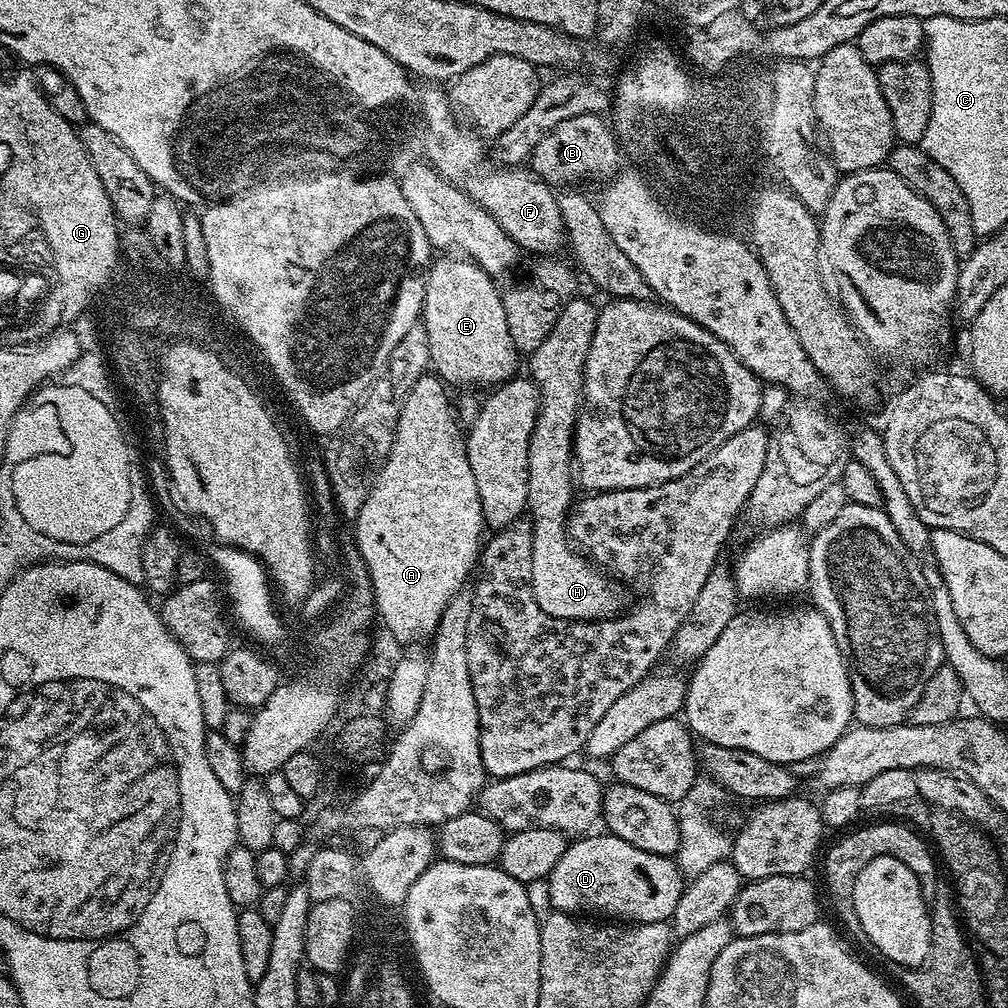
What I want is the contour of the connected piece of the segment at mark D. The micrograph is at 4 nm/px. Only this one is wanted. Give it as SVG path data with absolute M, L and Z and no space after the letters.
M588 834L583 838L573 839L562 854L562 858L558 858L552 873L546 877L551 907L557 912L569 914L580 914L583 913L583 908L593 908L594 911L604 915L601 917L615 918L620 922L659 924L667 921L672 915L674 906L678 906L678 898L684 893L686 883L675 859L638 850L638 846L630 846L630 842L611 834L596 835Z

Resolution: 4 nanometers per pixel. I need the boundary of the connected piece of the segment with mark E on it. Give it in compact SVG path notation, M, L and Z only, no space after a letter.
M444 254L441 260L431 261L427 277L424 282L424 311L422 313L422 323L426 330L426 342L430 346L430 364L434 369L435 375L444 381L445 385L452 384L492 384L499 386L505 380L513 379L517 375L516 359L518 353L514 342L510 338L510 329L506 327L506 310L504 309L504 298L501 289L496 289L497 281L486 274L486 270L479 268L474 261L469 260L459 254Z

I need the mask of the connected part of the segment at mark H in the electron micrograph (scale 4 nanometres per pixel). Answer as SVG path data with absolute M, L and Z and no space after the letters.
M573 298L565 304L562 314L558 314L558 322L554 322L554 330L530 353L532 373L530 379L536 385L540 395L540 405L536 411L534 430L530 434L528 447L528 507L532 526L532 593L538 606L546 614L563 620L605 620L615 618L625 611L624 596L615 579L609 578L596 564L589 562L574 547L569 537L566 521L574 504L572 484L574 488L574 453L572 436L576 433L576 417L580 415L584 394L584 367L586 354L590 350L590 342L594 338L597 305L588 300Z

